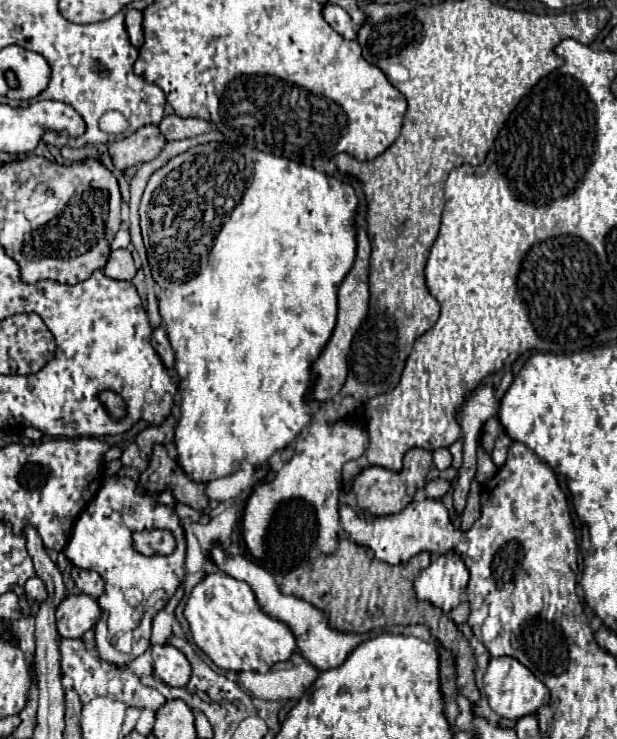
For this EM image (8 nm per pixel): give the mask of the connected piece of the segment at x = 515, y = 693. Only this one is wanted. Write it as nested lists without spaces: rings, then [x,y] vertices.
[[[499,656],[499,658],[489,660],[487,672],[483,676],[483,684],[485,684],[483,690],[487,694],[491,710],[503,718],[519,720],[527,714],[535,714],[541,706],[545,706],[549,702],[547,686],[543,682],[539,682],[529,668],[525,668],[521,662],[517,662],[515,658],[509,658],[509,656]]]

